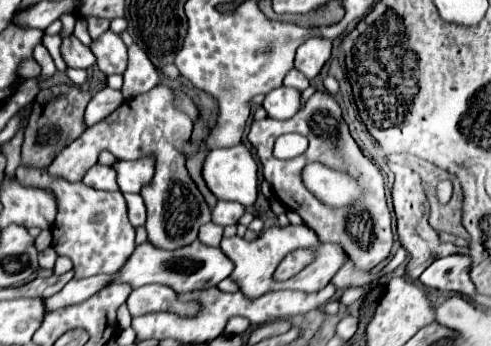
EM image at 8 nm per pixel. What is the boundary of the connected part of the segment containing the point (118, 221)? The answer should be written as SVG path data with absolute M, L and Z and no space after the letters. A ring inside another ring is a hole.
M17 169L19 183L25 187L47 189L55 195L59 213L53 227L53 249L67 255L73 267L98 267L95 275L113 275L119 271L135 249L135 229L127 219L127 203L121 191L97 191L79 183L53 179L47 169Z

